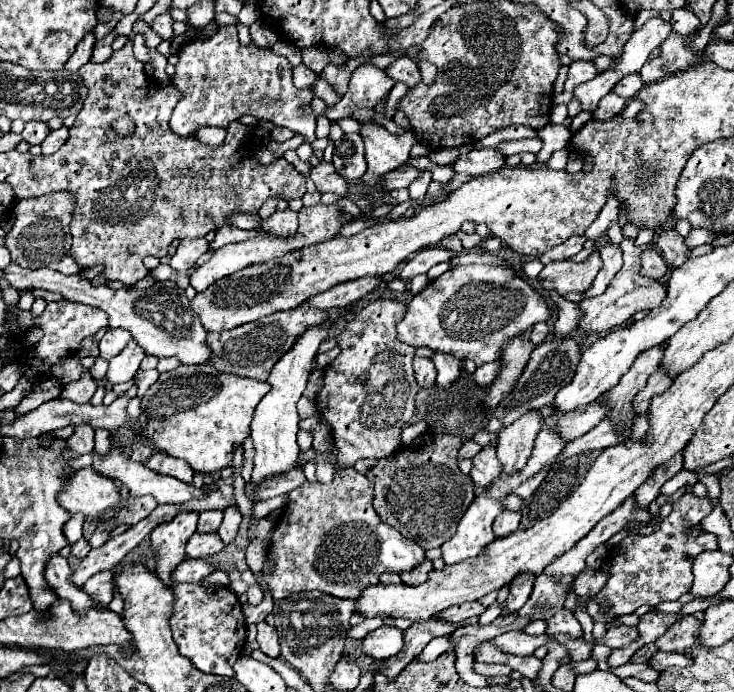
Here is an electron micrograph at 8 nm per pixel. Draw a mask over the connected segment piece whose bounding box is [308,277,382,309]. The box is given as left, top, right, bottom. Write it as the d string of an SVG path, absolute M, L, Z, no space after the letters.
M362 277L362 279L354 279L354 281L346 281L346 283L338 283L332 289L314 295L308 303L312 307L320 307L320 309L330 309L330 307L344 307L350 305L358 299L362 299L366 293L374 291L380 285L380 277Z

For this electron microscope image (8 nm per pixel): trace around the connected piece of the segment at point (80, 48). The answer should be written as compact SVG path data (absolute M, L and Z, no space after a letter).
M86 33L86 35L84 35L84 39L76 45L74 55L72 55L72 57L68 59L68 63L66 63L66 69L68 69L68 71L78 71L84 63L90 61L94 41L96 41L96 35L94 35L94 33Z

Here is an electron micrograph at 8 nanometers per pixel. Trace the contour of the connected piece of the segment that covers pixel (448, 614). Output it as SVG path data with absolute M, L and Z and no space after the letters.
M470 601L470 603L462 603L462 605L454 605L448 607L446 611L440 611L436 615L436 619L448 621L448 623L460 623L464 619L470 619L474 615L480 615L484 611L484 605L480 605L478 601Z

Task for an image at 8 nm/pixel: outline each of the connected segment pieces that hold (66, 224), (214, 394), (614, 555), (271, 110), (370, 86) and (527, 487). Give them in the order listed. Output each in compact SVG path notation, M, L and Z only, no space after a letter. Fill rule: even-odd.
M70 193L42 195L34 199L22 199L14 207L16 221L14 227L6 233L4 247L10 251L12 263L28 269L50 267L60 273L80 273L78 263L74 263L70 251L70 219L74 209L74 197Z
M180 365L174 371L162 373L158 381L142 397L142 413L138 417L136 433L154 445L158 451L184 459L196 473L214 473L222 471L232 463L234 447L242 445L250 435L250 423L258 401L270 389L266 383L256 379L246 379L230 373L218 373L212 365Z
M692 493L682 495L672 503L670 515L654 529L650 535L628 535L624 537L608 555L608 579L600 593L592 599L608 617L620 617L624 613L634 613L640 605L658 605L662 601L676 601L690 589L692 583L692 561L702 551L716 551L718 537L710 533L688 535L688 529L698 525L712 511L708 497L694 497Z
M236 25L220 27L208 39L194 39L180 47L178 65L172 85L182 93L170 127L178 135L194 135L198 127L228 127L242 115L254 115L260 121L270 121L276 127L286 127L300 133L308 143L316 139L316 113L310 109L314 97L312 87L298 89L292 83L292 67L288 59L278 57L272 49L242 45ZM308 107L308 113L300 109Z
M362 63L352 71L350 85L342 101L332 109L326 107L324 117L338 121L342 117L350 117L356 109L374 109L374 105L394 87L394 83L396 81L390 79L384 69L372 63Z
M544 467L538 475L534 475L534 477L530 477L528 481L524 481L524 483L520 483L512 493L514 495L518 495L520 499L526 499L526 497L530 497L534 491L536 491L536 487L542 483L542 479L548 475L548 471L550 471L552 467Z

